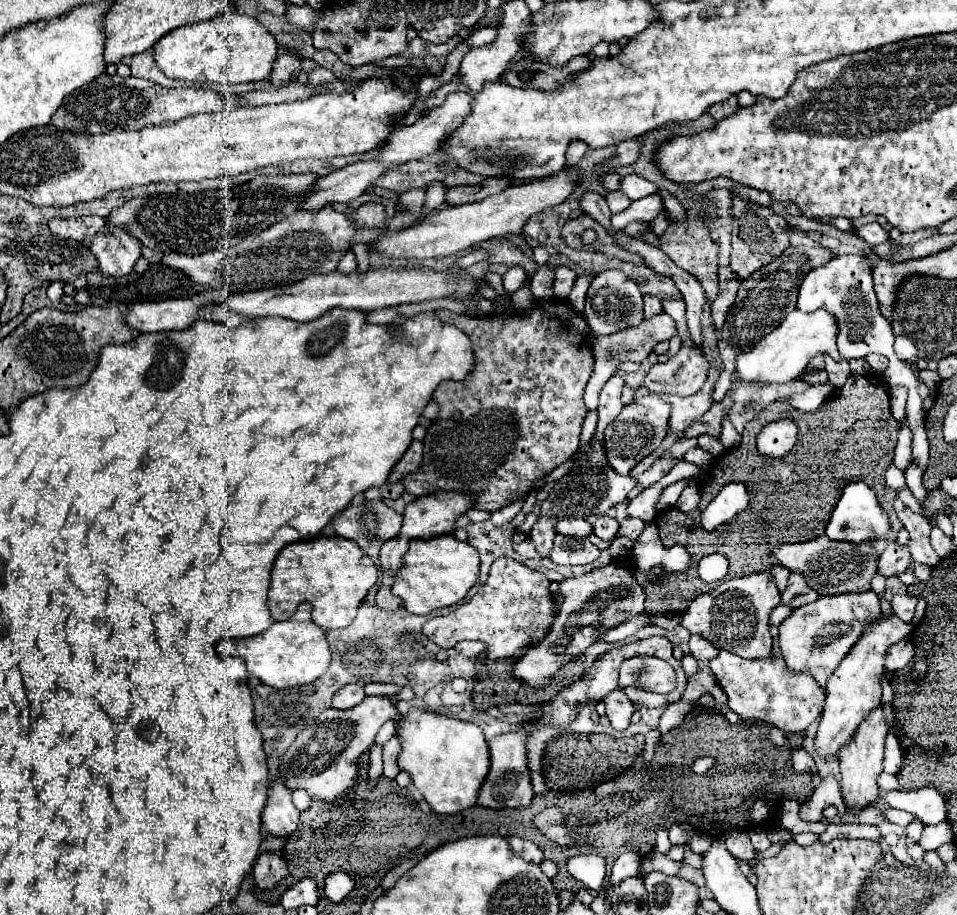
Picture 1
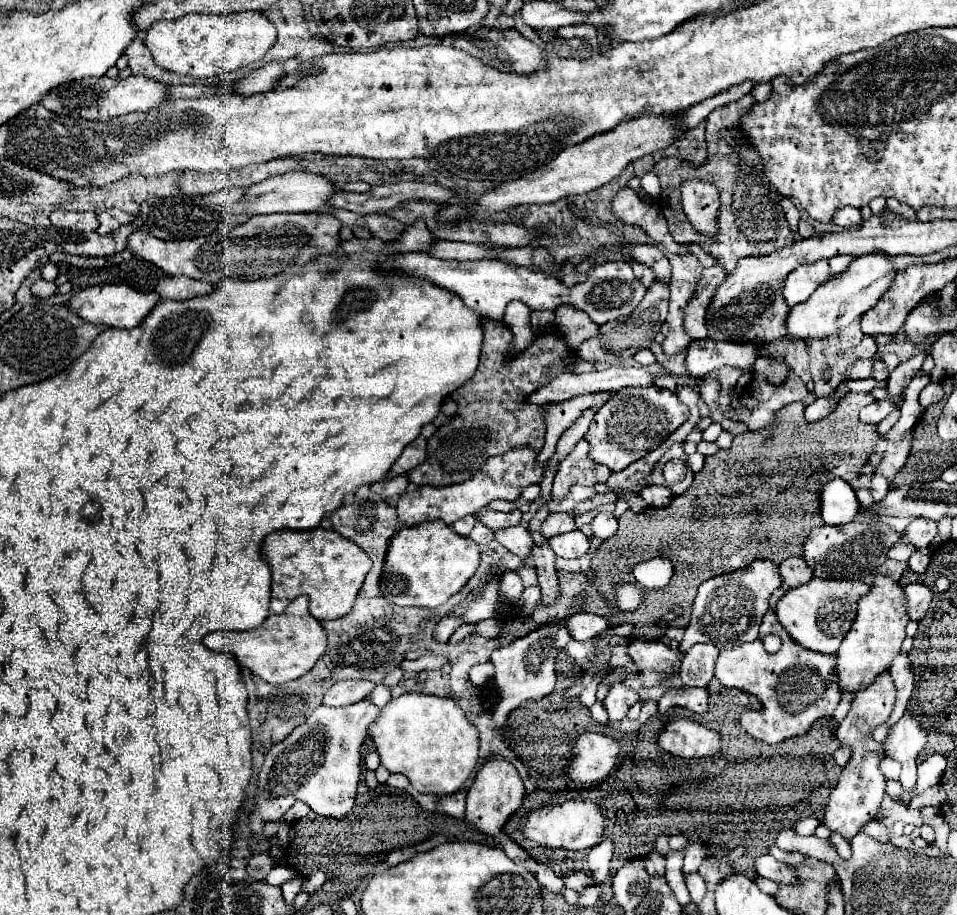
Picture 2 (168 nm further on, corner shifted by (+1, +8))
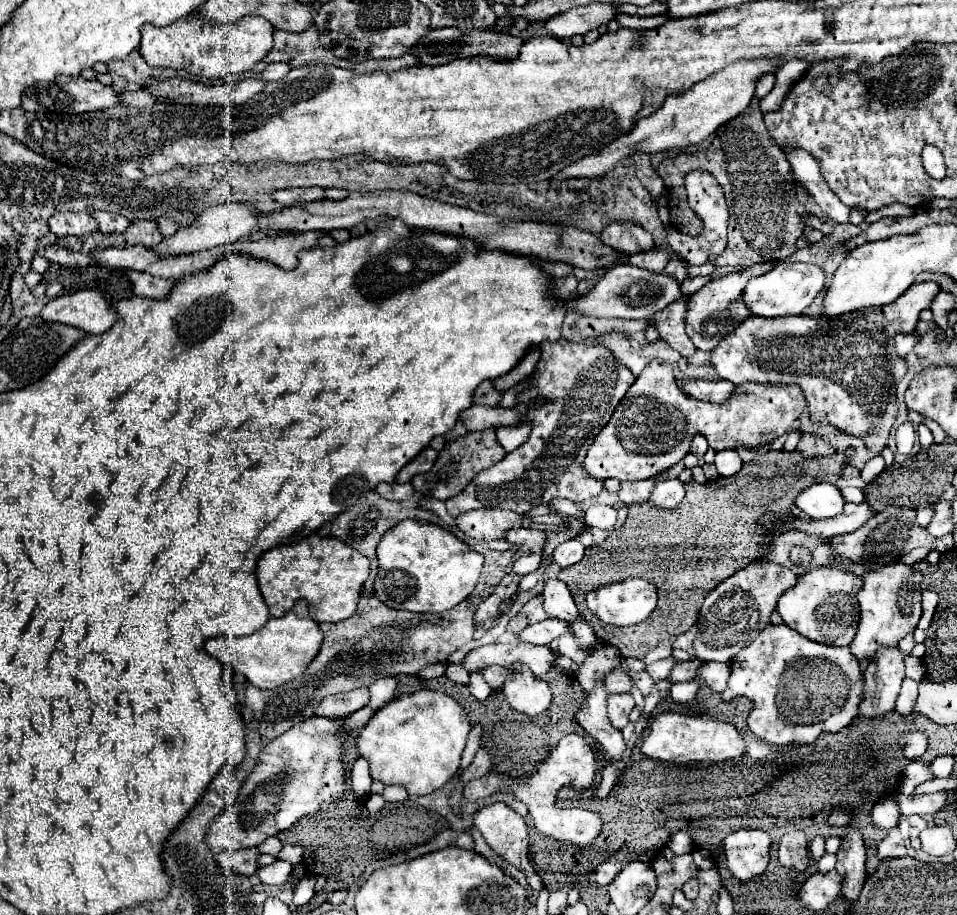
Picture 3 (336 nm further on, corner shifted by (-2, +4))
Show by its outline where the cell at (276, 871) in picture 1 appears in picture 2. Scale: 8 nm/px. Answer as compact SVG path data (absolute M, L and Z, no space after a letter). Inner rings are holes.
M259 854L259 856L251 856L249 864L247 864L247 874L253 878L253 880L263 880L269 870L273 868L273 858L267 856L267 854Z

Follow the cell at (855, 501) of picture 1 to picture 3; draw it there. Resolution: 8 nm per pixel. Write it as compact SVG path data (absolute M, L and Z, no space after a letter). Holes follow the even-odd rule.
M814 484L800 492L796 506L814 520L834 518L844 510L844 496L834 484Z

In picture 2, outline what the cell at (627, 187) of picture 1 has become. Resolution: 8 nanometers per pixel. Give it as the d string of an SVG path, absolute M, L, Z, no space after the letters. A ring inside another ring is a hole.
M653 172L643 174L643 178L641 178L641 186L643 186L643 190L645 190L653 200L659 198L659 194L661 194L661 186L659 186L659 178L657 178Z

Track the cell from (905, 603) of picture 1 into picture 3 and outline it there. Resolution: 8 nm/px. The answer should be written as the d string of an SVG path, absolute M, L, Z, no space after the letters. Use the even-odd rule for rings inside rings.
M924 590L922 592L922 618L918 622L918 628L926 630L930 626L930 620L934 616L934 610L936 610L936 604L938 604L938 594L932 592L932 590Z

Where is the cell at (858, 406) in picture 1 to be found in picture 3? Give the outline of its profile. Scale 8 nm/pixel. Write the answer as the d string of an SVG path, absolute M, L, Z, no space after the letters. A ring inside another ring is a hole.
M766 450L758 460L746 462L734 476L720 476L702 486L696 480L690 480L680 506L674 510L662 510L650 502L630 506L624 526L614 530L602 546L590 546L584 558L576 566L562 570L558 578L570 588L588 626L592 626L592 614L588 614L584 596L590 590L630 576L644 578L658 586L658 606L642 624L628 626L624 632L622 628L594 628L594 634L602 642L616 646L622 656L644 658L658 646L658 642L686 634L696 624L704 596L716 584L762 558L762 546L768 550L770 540L774 538L774 534L764 534L758 526L758 520L766 512L794 518L792 508L796 506L796 494L818 482L836 484L846 462L848 452L810 458L802 456L798 450Z

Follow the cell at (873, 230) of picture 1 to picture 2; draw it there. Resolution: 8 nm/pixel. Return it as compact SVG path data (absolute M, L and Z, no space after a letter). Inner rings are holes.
M845 206L845 208L839 208L835 214L833 214L833 222L841 228L853 228L853 226L861 226L861 214L857 208L851 208L851 206Z

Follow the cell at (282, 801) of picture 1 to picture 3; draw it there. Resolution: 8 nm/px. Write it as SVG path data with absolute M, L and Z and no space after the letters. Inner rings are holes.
M256 848L252 850L240 850L240 852L220 852L216 856L216 860L222 864L222 868L230 874L254 874L256 868L258 868L258 858L260 858L260 852Z

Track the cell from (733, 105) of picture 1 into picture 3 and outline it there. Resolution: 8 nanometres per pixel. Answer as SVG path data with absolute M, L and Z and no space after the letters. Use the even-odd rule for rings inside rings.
M752 98L742 114L720 126L714 132L714 140L706 150L666 158L656 170L666 184L672 226L688 236L698 236L696 216L688 208L684 196L684 176L692 170L704 170L716 176L716 180L724 188L726 202L730 206L728 246L722 254L710 255L708 262L719 267L746 268L768 260L782 262L798 250L796 240L804 232L800 218L806 216L806 210L796 200L796 188L784 152L768 136L758 98Z

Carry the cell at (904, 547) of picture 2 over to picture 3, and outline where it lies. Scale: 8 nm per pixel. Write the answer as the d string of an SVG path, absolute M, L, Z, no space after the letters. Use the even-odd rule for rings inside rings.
M934 506L919 508L916 511L916 523L921 527L926 527L934 516Z

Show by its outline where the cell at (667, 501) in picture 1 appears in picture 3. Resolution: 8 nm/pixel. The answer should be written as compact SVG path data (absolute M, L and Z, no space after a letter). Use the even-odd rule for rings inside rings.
M664 480L656 482L654 490L650 492L650 502L656 508L674 510L684 498L684 484L680 480Z

